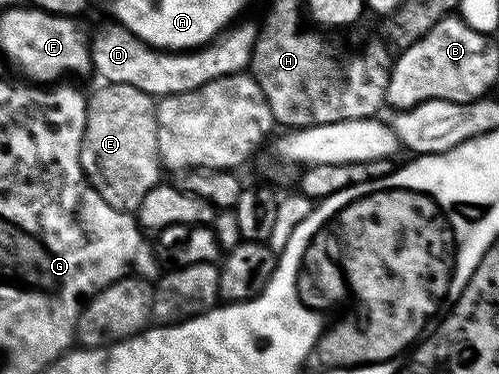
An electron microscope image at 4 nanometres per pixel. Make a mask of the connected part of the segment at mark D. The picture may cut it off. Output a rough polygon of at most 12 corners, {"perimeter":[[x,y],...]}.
{"perimeter":[[123,25],[92,33],[103,82],[155,99],[241,73],[255,34],[197,51],[147,45]]}

